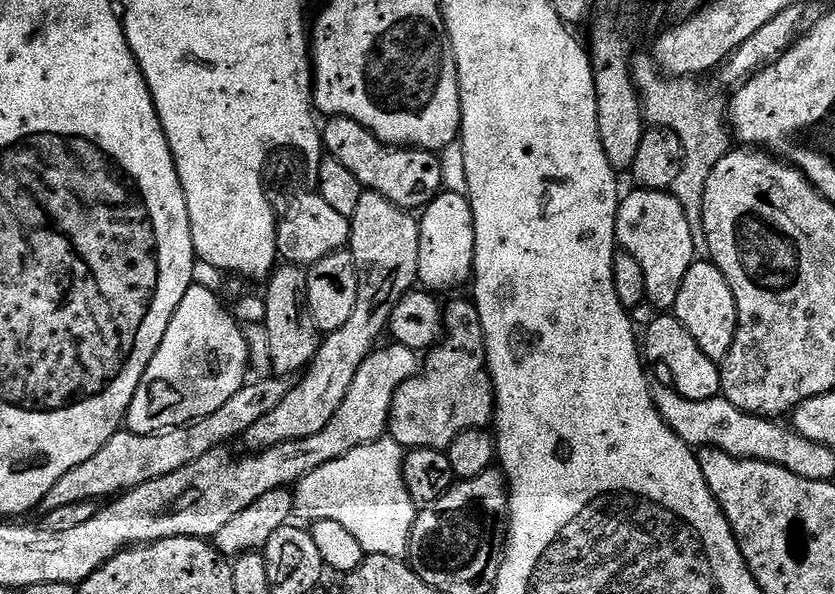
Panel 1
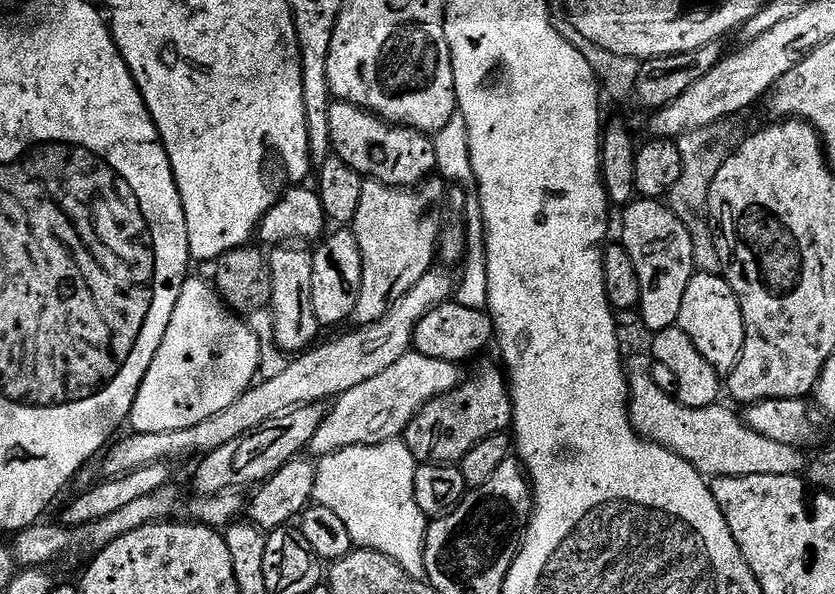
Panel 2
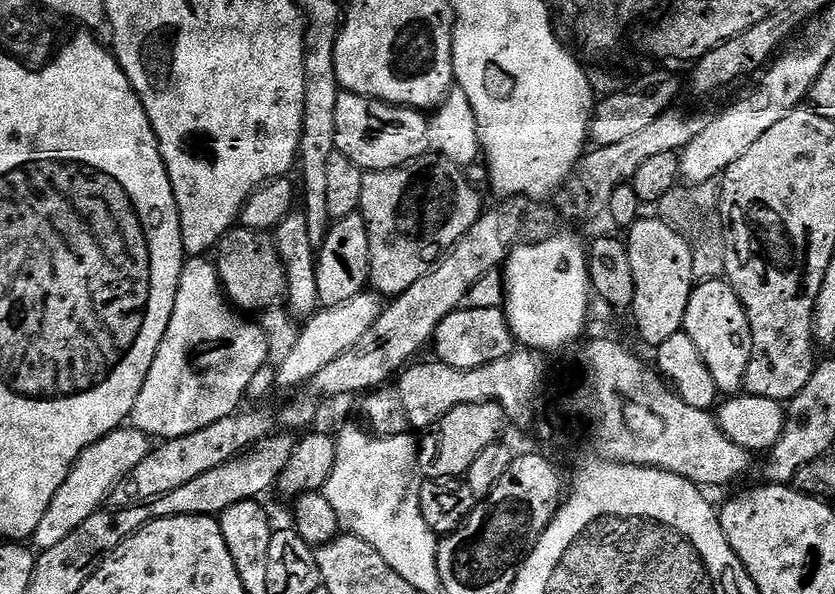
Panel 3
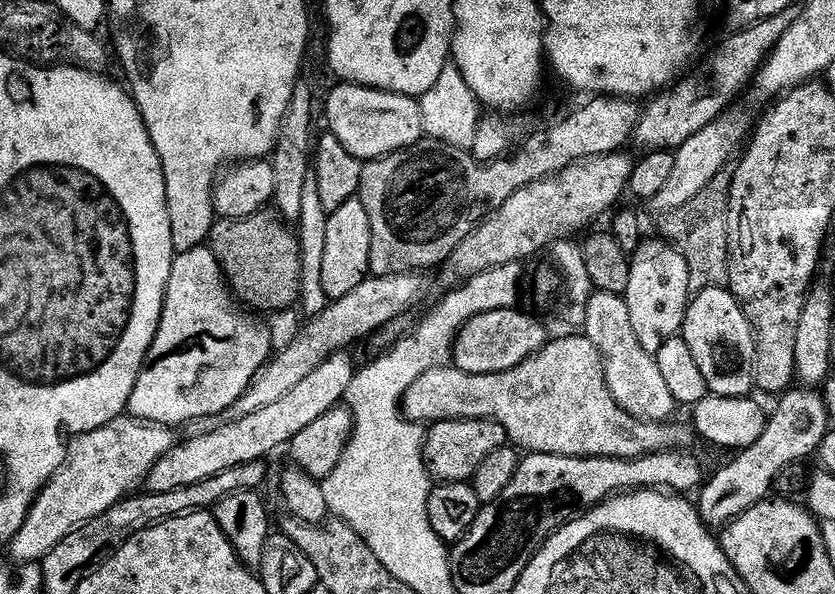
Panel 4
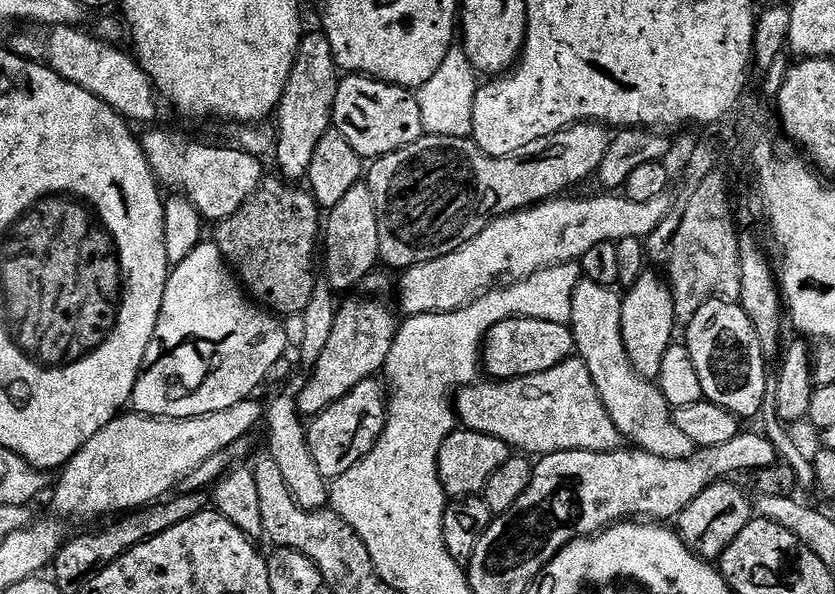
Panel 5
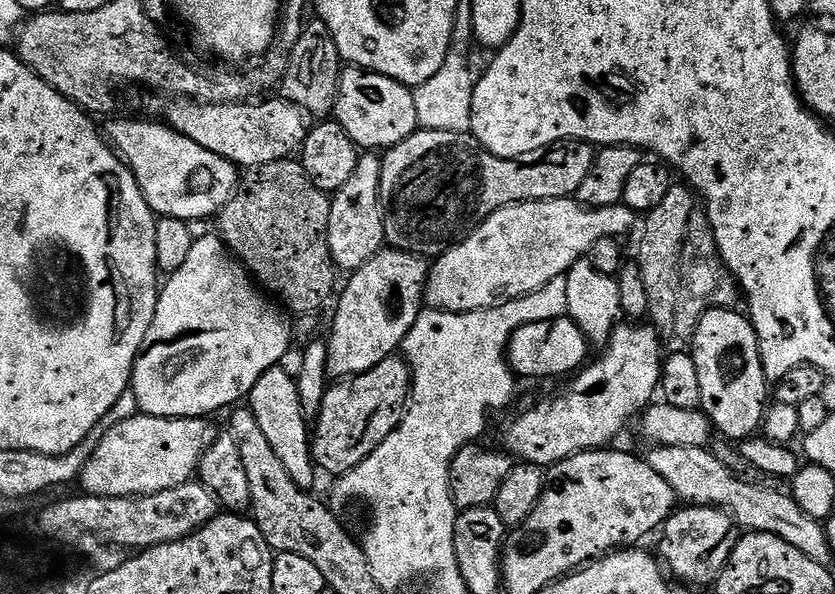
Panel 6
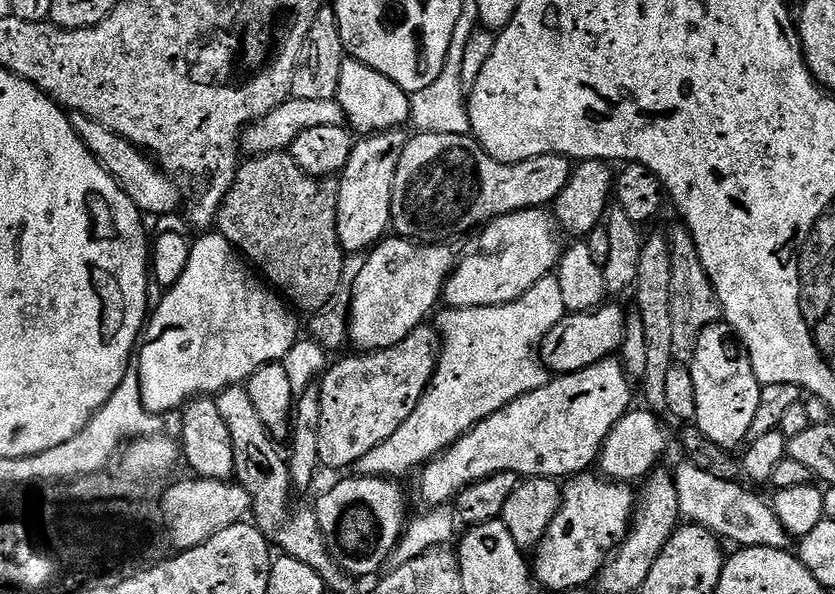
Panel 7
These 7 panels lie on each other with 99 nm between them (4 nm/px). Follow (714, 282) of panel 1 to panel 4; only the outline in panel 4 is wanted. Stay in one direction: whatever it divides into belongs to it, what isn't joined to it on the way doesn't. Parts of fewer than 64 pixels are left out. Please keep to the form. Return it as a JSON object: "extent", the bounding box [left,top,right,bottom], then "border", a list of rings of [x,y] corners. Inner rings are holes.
{"extent":[682,286,756,398],"border":[[[724,286],[699,289],[691,297],[682,335],[690,354],[698,361],[698,370],[706,378],[711,395],[722,398],[748,398],[753,395],[756,379],[756,334],[740,303]]]}

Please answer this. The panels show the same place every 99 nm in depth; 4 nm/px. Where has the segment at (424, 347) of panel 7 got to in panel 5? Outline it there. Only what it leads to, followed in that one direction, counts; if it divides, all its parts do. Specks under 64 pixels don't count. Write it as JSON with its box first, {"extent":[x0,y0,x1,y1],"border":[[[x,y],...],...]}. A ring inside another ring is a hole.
{"extent":[307,378,387,478],"border":[[[376,378],[364,380],[358,386],[354,386],[350,394],[338,398],[338,402],[311,417],[307,425],[308,445],[320,473],[326,478],[346,474],[350,466],[354,466],[376,445],[384,429],[384,421],[387,419],[386,388]]]}

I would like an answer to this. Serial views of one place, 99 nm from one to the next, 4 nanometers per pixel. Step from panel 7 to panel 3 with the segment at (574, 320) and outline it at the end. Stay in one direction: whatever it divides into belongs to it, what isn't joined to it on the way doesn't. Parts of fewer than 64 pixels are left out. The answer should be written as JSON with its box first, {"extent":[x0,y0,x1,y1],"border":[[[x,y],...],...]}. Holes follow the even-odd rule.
{"extent":[430,306,514,370],"border":[[[461,306],[446,318],[442,318],[430,344],[433,349],[436,347],[435,359],[439,363],[458,370],[474,370],[490,362],[498,362],[498,358],[509,356],[514,350],[514,337],[503,307]]]}

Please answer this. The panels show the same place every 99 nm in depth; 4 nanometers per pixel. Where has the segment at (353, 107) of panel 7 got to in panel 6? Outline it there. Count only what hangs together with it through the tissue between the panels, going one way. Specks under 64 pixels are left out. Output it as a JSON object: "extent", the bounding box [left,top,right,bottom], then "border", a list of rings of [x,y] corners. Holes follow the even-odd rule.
{"extent":[334,66,419,150],"border":[[[351,66],[340,73],[334,120],[342,126],[342,130],[346,130],[346,134],[350,134],[356,147],[361,150],[393,148],[398,142],[414,135],[419,125],[413,89],[377,72],[365,72]]]}

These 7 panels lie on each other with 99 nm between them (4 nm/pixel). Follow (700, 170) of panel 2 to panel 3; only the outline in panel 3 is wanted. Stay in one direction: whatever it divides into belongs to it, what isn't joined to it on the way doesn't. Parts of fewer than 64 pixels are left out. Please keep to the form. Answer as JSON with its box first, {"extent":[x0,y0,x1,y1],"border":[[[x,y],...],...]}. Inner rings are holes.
{"extent":[658,180,726,284],"border":[[[716,180],[691,186],[677,186],[658,205],[659,219],[665,220],[690,246],[693,281],[705,284],[724,276],[726,238],[724,219],[720,213],[720,186]]]}

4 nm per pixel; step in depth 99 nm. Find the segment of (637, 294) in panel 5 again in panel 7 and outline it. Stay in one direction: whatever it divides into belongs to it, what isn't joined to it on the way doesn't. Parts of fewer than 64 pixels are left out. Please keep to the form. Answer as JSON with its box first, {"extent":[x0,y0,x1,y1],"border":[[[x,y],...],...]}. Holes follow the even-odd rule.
{"extent":[420,359,633,506],"border":[[[619,359],[600,360],[594,366],[577,372],[565,372],[549,379],[538,390],[519,396],[502,410],[490,414],[447,452],[440,453],[435,460],[423,465],[420,476],[420,492],[428,506],[444,506],[455,501],[457,494],[469,484],[490,478],[499,472],[513,472],[521,478],[546,476],[549,478],[571,478],[589,471],[597,463],[610,430],[633,407],[633,381]]]}

